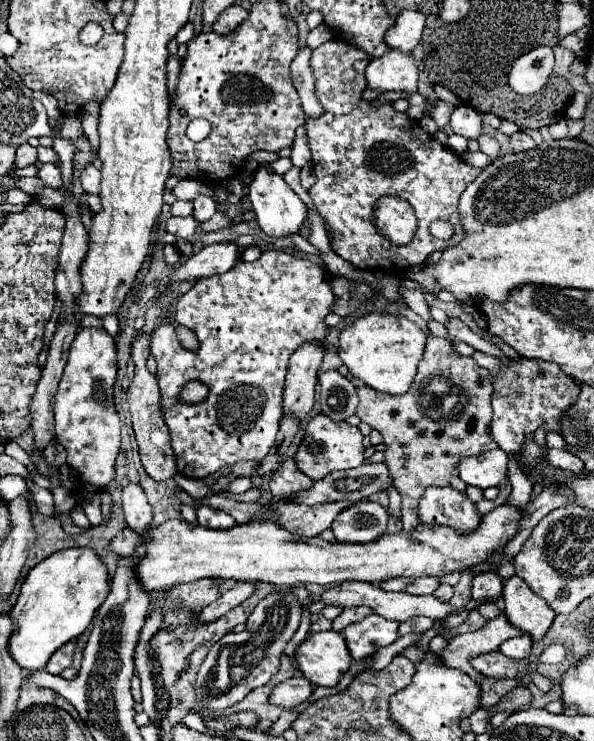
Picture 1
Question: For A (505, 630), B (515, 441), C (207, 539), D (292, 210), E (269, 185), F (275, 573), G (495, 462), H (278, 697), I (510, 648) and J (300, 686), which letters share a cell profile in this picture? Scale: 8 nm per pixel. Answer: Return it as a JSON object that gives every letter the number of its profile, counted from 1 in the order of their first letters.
{"A":1,"B":2,"C":3,"D":4,"E":4,"F":3,"G":5,"H":6,"I":7,"J":6}

